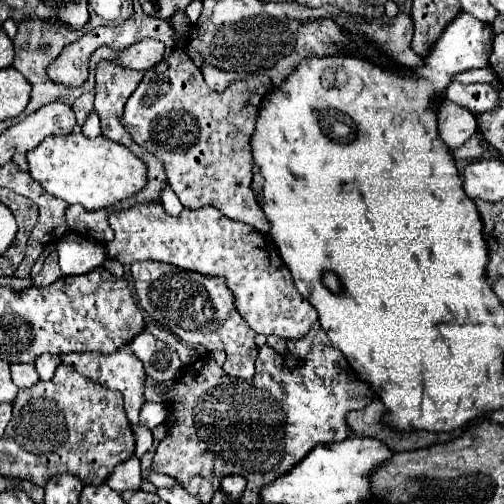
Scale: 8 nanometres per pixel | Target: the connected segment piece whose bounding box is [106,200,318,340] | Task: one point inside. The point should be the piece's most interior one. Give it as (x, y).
(204, 241)

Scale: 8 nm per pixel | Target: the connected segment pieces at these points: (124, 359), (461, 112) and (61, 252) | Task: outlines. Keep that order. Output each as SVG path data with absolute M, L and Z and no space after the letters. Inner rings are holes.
M122 346L120 350L116 350L114 354L64 354L60 356L62 358L62 364L68 364L72 366L74 370L78 370L82 376L86 376L88 380L104 386L104 388L110 388L110 390L118 390L124 394L124 406L126 406L126 414L128 414L128 420L132 424L138 424L138 414L140 414L140 408L142 404L146 402L144 394L142 394L142 388L144 388L144 378L146 378L146 372L142 368L142 362L138 360L138 356L128 348L128 346Z
M444 100L438 106L438 134L450 150L462 146L476 130L476 116L466 108L450 100Z
M66 234L56 244L58 256L60 256L60 270L64 276L78 276L86 274L98 266L102 266L104 252L102 244L88 240L78 234Z

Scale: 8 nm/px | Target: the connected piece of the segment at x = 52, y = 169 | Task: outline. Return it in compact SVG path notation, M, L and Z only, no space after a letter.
M82 132L66 136L48 136L34 150L26 152L30 176L40 186L68 204L82 204L86 210L114 206L136 194L146 184L146 166L126 146L104 136L88 138Z

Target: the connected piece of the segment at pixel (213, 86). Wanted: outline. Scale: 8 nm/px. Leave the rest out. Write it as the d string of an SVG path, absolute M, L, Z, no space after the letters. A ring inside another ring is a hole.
M204 66L204 68L202 68L202 74L204 74L206 84L208 84L210 90L214 90L214 92L224 92L224 90L236 80L235 72L222 72L222 70L216 70L216 68L212 68L212 66Z

